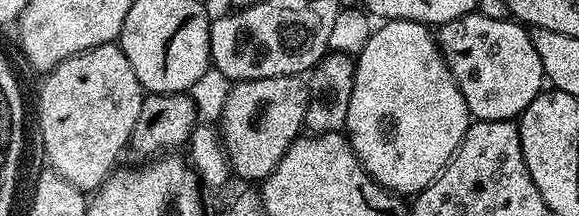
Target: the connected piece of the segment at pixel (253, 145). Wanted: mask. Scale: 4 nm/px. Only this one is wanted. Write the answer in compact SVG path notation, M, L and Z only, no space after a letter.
M272 76L260 80L236 82L229 87L226 99L222 102L222 126L220 137L222 147L226 150L226 157L230 159L230 166L235 175L243 178L246 184L261 183L280 164L284 152L303 133L305 127L305 113L308 112L310 87L301 77L285 78Z

